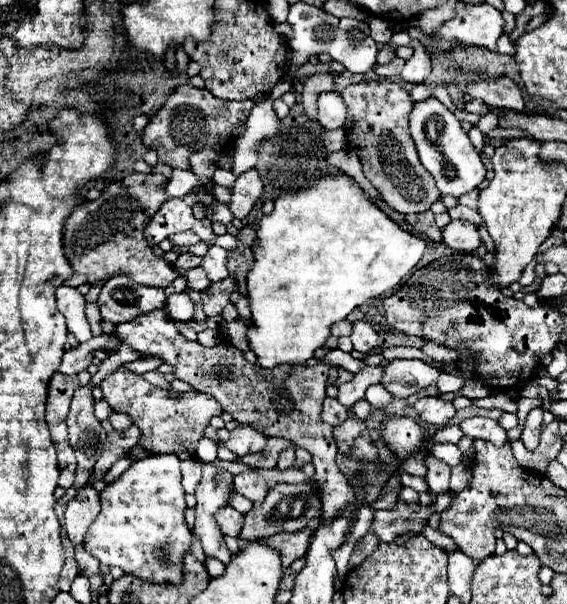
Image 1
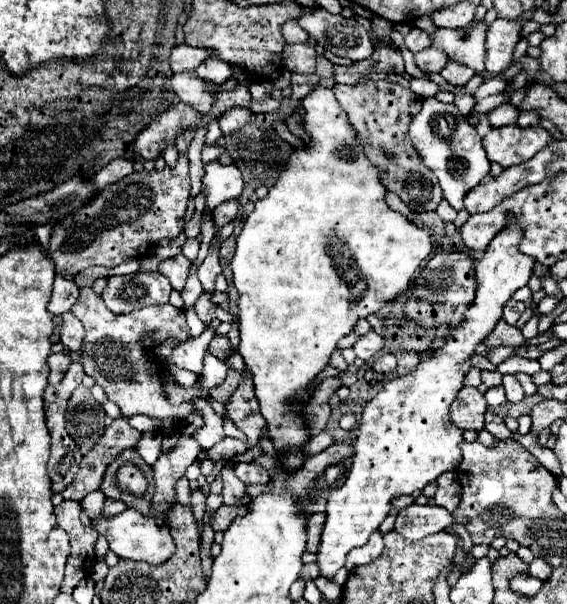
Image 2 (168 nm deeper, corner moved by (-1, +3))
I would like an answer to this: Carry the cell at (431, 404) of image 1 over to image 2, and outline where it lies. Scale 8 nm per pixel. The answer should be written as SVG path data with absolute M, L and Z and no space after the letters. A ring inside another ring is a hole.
M463 388L455 400L455 410L451 410L451 416L459 428L479 432L485 428L485 412L485 396L477 388Z

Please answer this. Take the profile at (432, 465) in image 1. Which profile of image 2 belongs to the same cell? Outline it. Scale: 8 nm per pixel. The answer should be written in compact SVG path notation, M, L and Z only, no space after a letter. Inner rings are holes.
M453 472L443 474L443 478L437 478L437 494L433 500L437 506L441 506L449 512L457 510L459 500L461 500L461 486Z

